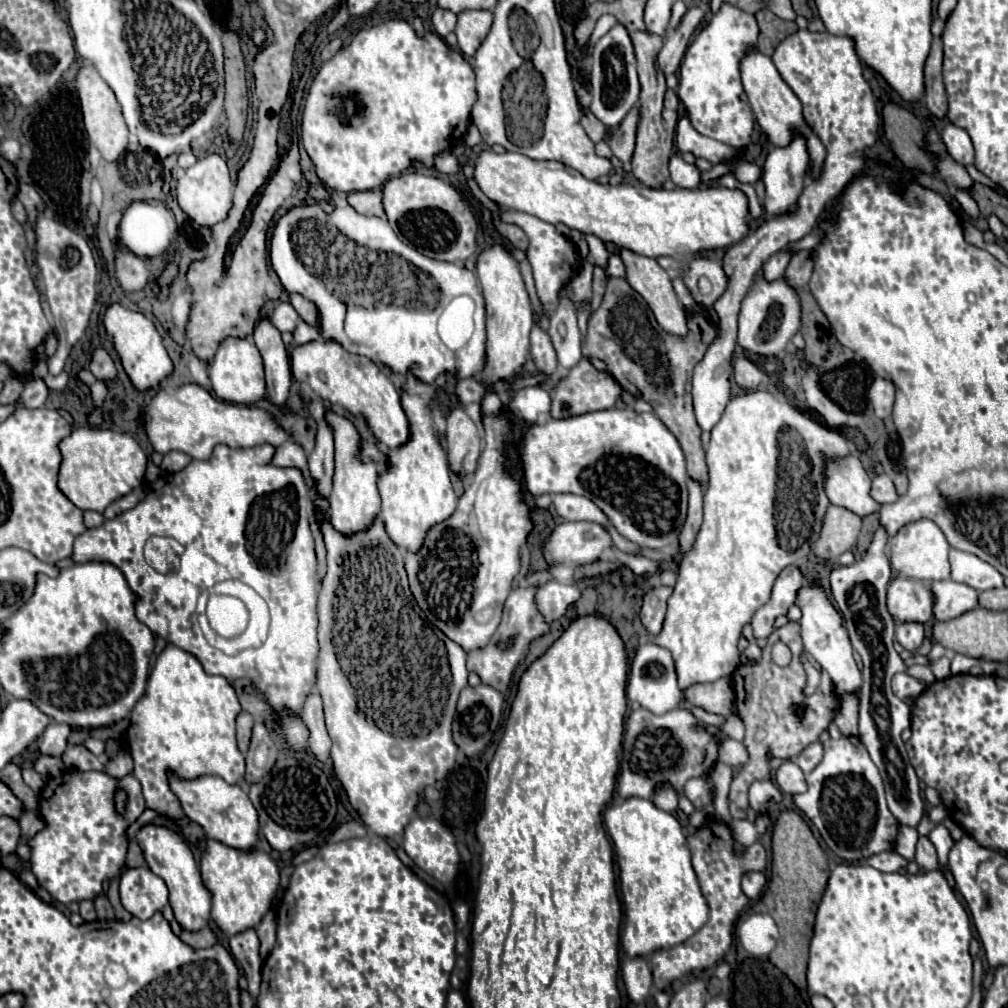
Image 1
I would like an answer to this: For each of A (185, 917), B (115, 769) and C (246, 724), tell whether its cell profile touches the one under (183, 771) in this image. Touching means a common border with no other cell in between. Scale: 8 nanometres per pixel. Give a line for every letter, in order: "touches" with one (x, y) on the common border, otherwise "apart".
A: touches (180, 835)
B: touches (131, 758)
C: touches (236, 733)

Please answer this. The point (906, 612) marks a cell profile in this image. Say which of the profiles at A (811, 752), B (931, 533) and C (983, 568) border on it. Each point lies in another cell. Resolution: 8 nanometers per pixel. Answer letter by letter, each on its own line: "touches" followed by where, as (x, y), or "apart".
A: apart
B: touches (911, 579)
C: apart

